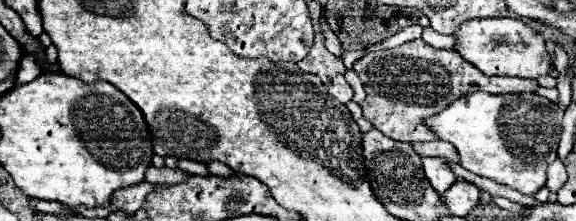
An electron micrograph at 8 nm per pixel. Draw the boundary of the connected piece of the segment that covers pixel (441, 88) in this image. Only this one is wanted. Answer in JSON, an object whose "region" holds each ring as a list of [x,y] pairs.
{"region":[[[413,40],[383,52],[369,52],[353,64],[353,70],[361,78],[367,98],[361,104],[363,118],[381,130],[385,136],[401,142],[425,142],[435,140],[423,126],[423,118],[441,112],[461,94],[483,90],[489,94],[509,92],[535,92],[535,80],[509,78],[509,76],[485,76],[473,64],[463,60],[455,50],[439,50],[423,40]]]}

